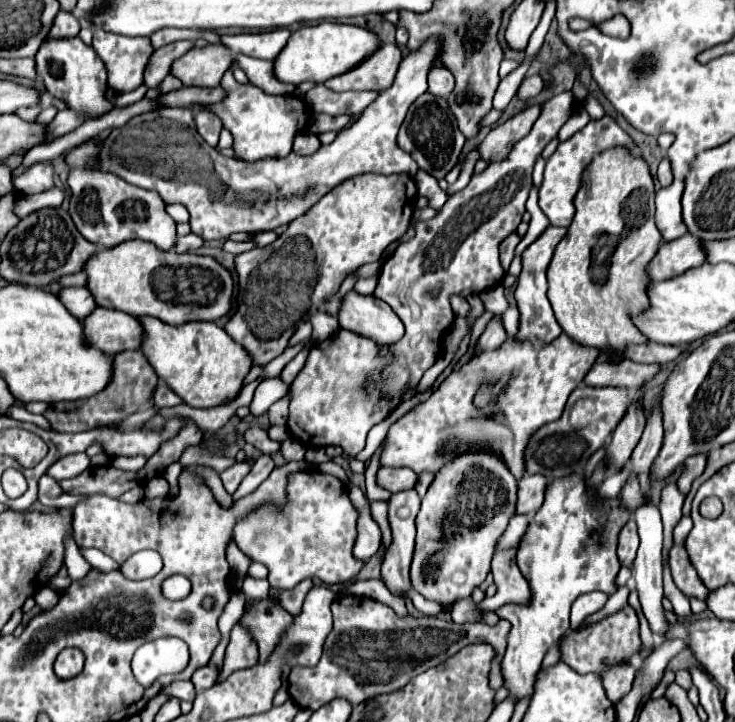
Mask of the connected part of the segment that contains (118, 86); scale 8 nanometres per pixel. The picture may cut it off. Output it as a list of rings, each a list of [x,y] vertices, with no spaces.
[[[94,27],[92,47],[108,67],[108,87],[116,93],[132,91],[144,83],[144,69],[154,49],[148,37],[120,37]]]

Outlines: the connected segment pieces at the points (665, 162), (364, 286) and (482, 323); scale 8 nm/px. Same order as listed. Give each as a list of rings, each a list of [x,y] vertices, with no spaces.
[[[664,157],[660,161],[660,167],[658,167],[658,181],[662,187],[666,187],[672,183],[672,179],[674,179],[674,175],[672,175],[672,167],[670,167],[670,159]]]
[[[378,277],[358,279],[358,281],[356,281],[356,285],[354,285],[354,291],[356,291],[356,293],[360,293],[360,295],[370,295],[370,293],[374,291],[374,287],[376,287],[376,281],[378,281]]]
[[[484,312],[481,317],[479,317],[476,322],[473,325],[471,338],[469,342],[469,347],[474,343],[474,341],[477,341],[480,337],[480,335],[483,333],[484,329],[486,328],[486,325],[490,319],[492,319],[493,314],[490,312]]]

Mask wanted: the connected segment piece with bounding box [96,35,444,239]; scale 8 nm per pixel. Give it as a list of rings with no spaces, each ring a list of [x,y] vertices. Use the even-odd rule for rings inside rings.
[[[432,35],[416,51],[410,51],[398,69],[394,85],[390,89],[384,89],[380,97],[368,109],[364,109],[364,113],[348,129],[342,129],[330,145],[322,145],[314,155],[306,157],[306,155],[290,153],[284,159],[266,157],[260,161],[230,159],[230,157],[224,157],[218,149],[210,147],[200,137],[200,133],[196,131],[192,109],[166,107],[166,109],[152,111],[152,113],[136,115],[126,125],[112,129],[100,147],[100,153],[96,157],[96,167],[102,173],[114,173],[132,185],[138,185],[148,191],[156,191],[166,203],[182,203],[190,211],[190,227],[196,229],[202,239],[226,239],[228,235],[240,233],[240,231],[252,233],[252,235],[262,233],[262,231],[274,231],[282,225],[292,223],[296,217],[304,215],[322,195],[326,195],[332,187],[336,187],[348,177],[354,177],[360,173],[416,177],[418,165],[410,157],[410,153],[404,153],[402,149],[398,149],[396,133],[412,101],[416,101],[426,91],[426,77],[430,69],[434,67],[436,59],[440,57],[442,47],[444,47],[444,37]],[[182,145],[202,145],[202,161],[198,161],[196,153],[188,151],[188,147],[182,147]],[[132,159],[140,159],[142,163],[138,165]]]

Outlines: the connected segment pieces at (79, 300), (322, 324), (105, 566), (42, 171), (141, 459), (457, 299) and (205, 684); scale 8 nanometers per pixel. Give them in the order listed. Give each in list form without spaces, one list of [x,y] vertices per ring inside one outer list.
[[[64,287],[58,293],[58,297],[64,301],[66,309],[80,321],[84,321],[98,307],[92,293],[88,293],[88,289],[82,287]]]
[[[320,311],[316,315],[312,315],[312,325],[314,325],[314,331],[312,331],[312,341],[314,343],[320,343],[324,341],[326,337],[330,337],[336,329],[338,329],[338,319]]]
[[[80,547],[80,553],[82,557],[96,569],[100,571],[112,571],[112,569],[118,569],[118,565],[112,565],[112,559],[108,559],[108,555],[104,555],[102,551],[98,549],[88,549],[88,547]]]
[[[36,163],[28,167],[24,173],[14,177],[14,187],[24,195],[42,193],[42,191],[52,189],[54,187],[52,163]]]
[[[132,455],[132,457],[114,457],[112,465],[122,471],[140,471],[146,462],[147,457],[144,455]]]
[[[452,295],[450,305],[452,305],[452,311],[456,313],[456,317],[464,317],[468,313],[468,309],[470,309],[468,301],[462,295]]]
[[[200,667],[194,675],[192,675],[192,683],[196,687],[196,691],[202,691],[202,689],[208,689],[212,687],[220,677],[220,671],[214,669],[214,667]]]

